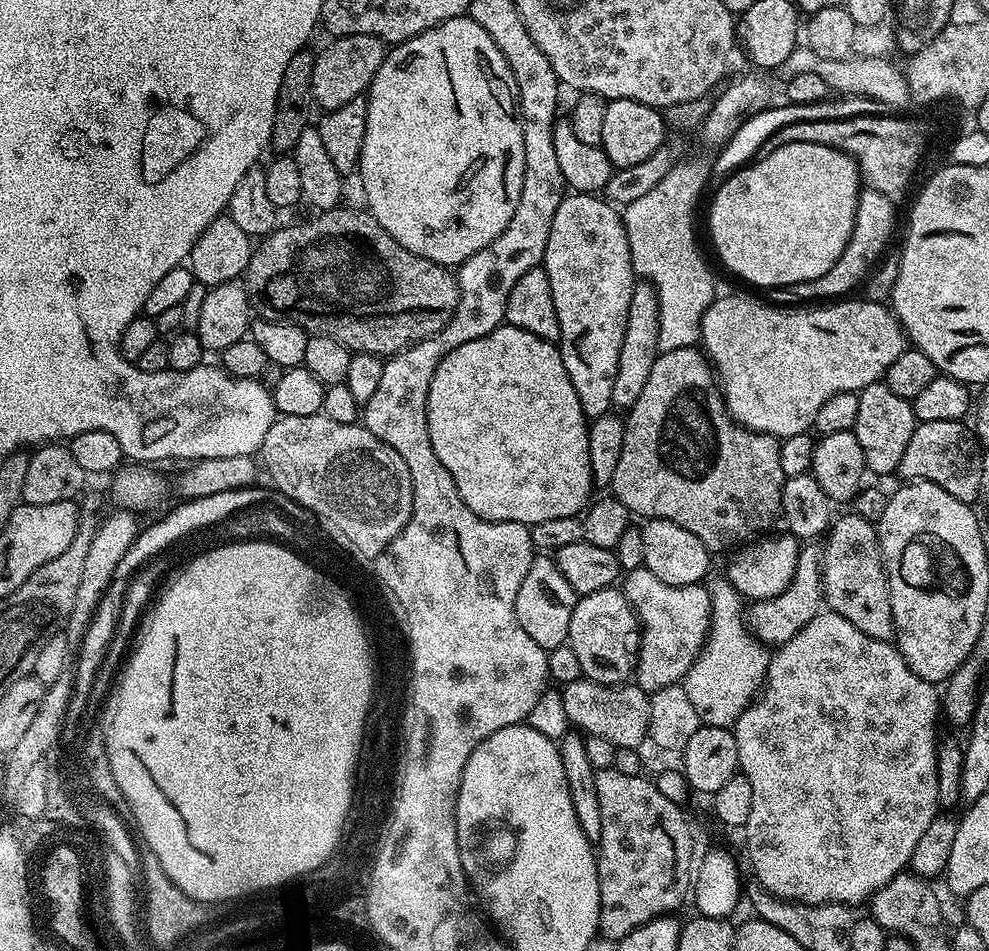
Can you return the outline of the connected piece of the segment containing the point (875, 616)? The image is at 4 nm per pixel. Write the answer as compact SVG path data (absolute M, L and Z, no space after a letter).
M837 515L833 519L827 533L826 539L822 544L822 563L820 566L820 583L824 589L823 603L829 609L838 614L842 614L842 618L846 618L846 622L854 622L854 626L858 626L858 630L862 630L862 634L866 634L870 638L878 638L879 640L891 641L896 634L896 627L892 618L892 607L890 606L890 590L888 589L888 575L884 572L884 560L880 557L880 541L878 539L878 528L875 523L872 524L864 516L840 516Z

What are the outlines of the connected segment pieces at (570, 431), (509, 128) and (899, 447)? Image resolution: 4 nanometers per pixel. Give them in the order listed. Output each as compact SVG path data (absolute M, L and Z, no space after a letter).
M510 323L495 328L489 336L471 340L450 350L450 354L442 358L438 370L434 370L434 378L430 382L428 429L430 442L434 446L434 454L438 454L438 462L442 462L446 470L450 470L450 478L454 478L454 486L458 486L458 494L464 505L474 510L474 514L478 514L484 520L505 520L531 526L538 522L546 522L546 518L566 518L577 515L589 503L593 495L592 488L594 489L590 442L588 441L589 423L588 417L582 410L582 404L578 402L574 382L570 382L570 374L566 374L566 366L562 362L559 347L553 341L538 338L538 334L530 334L530 330L515 328Z
M466 14L458 18L450 18L422 34L387 49L387 56L374 74L366 91L368 113L366 114L366 138L362 142L362 154L358 165L360 184L364 187L364 196L368 199L367 211L380 223L382 230L398 242L398 246L406 246L410 254L418 254L435 264L458 266L466 258L478 254L506 226L510 226L510 218L514 218L514 210L518 210L518 194L522 194L522 178L524 177L524 143L522 142L522 122L520 121L520 105L516 94L516 79L498 46L494 46L494 38L478 26Z
M881 381L861 389L858 398L858 418L854 431L862 448L865 467L869 473L894 474L899 469L906 446L918 426L912 405L909 401L898 398Z

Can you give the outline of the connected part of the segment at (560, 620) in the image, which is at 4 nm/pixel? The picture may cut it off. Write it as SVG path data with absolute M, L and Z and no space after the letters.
M548 554L533 555L530 570L526 570L526 578L522 578L522 586L518 586L518 598L516 599L516 617L545 650L557 648L568 642L568 631L570 630L570 614L574 614L574 606L577 602L576 591L562 578L562 570L558 570L555 559Z

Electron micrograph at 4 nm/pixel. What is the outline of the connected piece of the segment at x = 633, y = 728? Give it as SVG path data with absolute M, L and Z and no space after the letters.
M580 677L563 685L561 693L566 716L573 729L588 736L604 738L616 749L637 749L639 744L648 738L650 699L649 695L635 684L630 682L623 685L600 684Z

